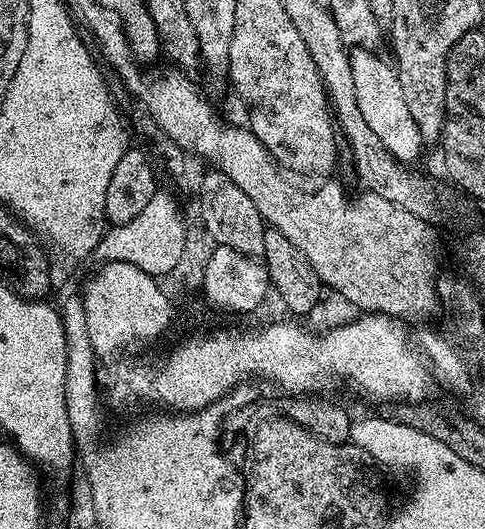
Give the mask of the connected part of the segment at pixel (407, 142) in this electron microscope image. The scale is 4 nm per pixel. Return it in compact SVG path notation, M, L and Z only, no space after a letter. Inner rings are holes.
M358 46L350 52L352 66L352 82L356 86L356 106L360 106L360 114L369 128L376 133L376 138L384 142L384 146L399 162L410 162L422 152L424 141L420 130L416 130L416 122L412 122L412 114L404 103L404 90L400 86L397 67L385 64L380 57L366 46Z

